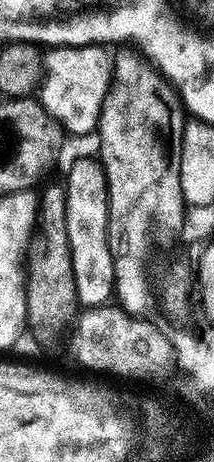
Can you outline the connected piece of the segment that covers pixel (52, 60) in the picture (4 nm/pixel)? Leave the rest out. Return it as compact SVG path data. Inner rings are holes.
M99 42L74 46L55 46L46 53L43 83L37 99L43 108L62 126L66 133L87 136L96 131L103 103L113 79L115 62ZM51 52L51 53L50 53Z

